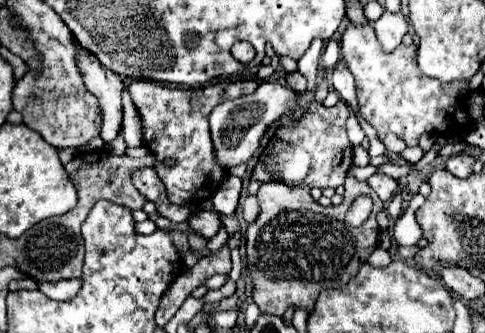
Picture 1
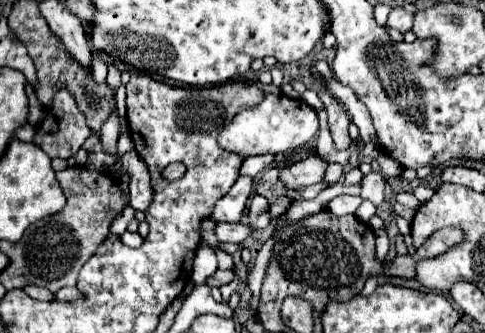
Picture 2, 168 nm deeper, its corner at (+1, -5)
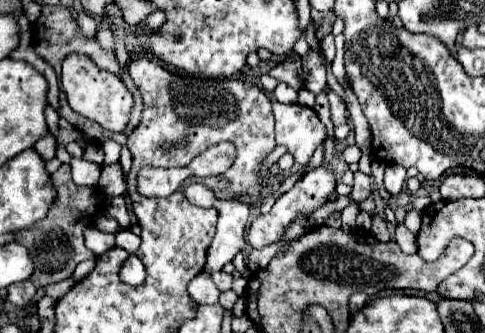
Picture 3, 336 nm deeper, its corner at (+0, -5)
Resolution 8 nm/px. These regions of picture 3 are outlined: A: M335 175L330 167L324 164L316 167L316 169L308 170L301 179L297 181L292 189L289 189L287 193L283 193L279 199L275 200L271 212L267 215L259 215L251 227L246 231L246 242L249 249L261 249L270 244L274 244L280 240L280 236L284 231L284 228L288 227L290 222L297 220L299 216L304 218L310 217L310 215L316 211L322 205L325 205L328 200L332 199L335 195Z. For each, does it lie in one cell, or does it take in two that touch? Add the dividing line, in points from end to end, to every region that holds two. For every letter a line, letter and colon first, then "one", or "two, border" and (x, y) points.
A: one

